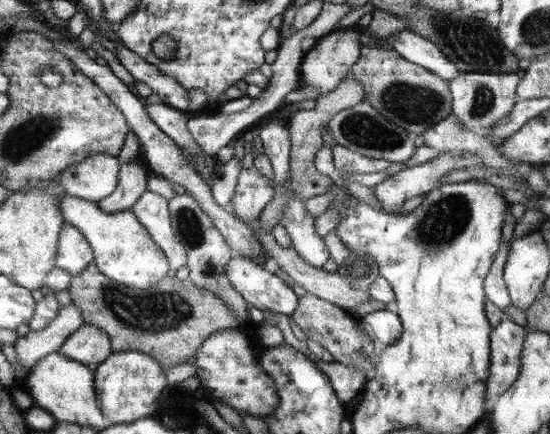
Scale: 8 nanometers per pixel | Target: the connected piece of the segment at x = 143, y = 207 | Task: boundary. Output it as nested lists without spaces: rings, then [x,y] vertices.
[[[147,190],[130,210],[143,223],[153,241],[167,254],[170,267],[178,270],[185,266],[187,254],[183,244],[175,236],[168,200]]]

